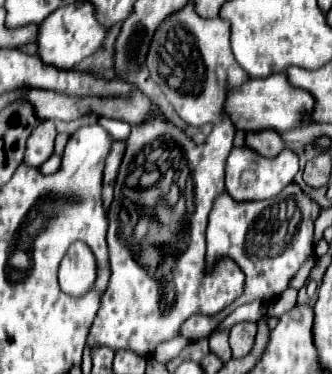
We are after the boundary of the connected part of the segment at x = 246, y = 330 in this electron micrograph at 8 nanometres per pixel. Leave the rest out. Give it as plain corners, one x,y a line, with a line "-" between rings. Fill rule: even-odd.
239,322
229,330
229,344
233,350
233,358
243,358
245,354
249,354
255,342
255,334
257,334
255,322

